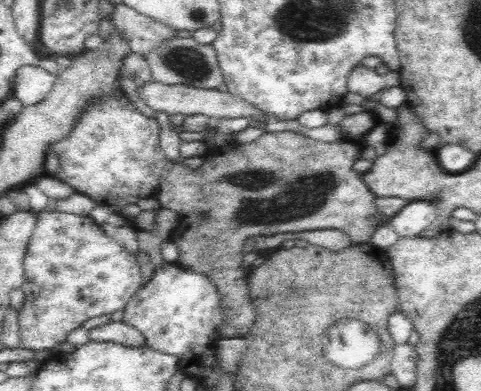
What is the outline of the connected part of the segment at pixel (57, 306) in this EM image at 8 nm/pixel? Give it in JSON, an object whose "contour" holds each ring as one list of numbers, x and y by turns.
{"contour":[[54,210,40,211,36,215,36,218,36,224,33,228,32,236,23,258,24,278,26,279,26,282,24,282,24,286,21,288,24,293,24,302,21,304,18,311,20,335,19,346,30,350,53,350,56,344,66,341,66,336,68,336,74,328,80,327,85,320,102,314,112,314,112,312,124,308,124,306,128,304,128,300,130,300,134,294,138,293,142,287,142,273,136,262,136,255,132,255,132,253,126,251,126,249,116,242,116,240,106,235,106,233,100,228,100,225,91,217]]}

